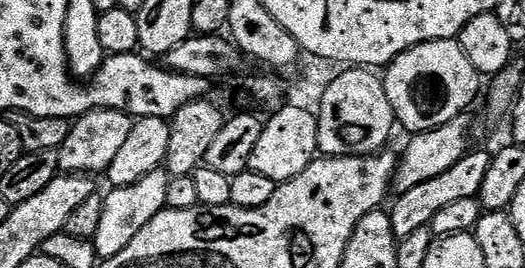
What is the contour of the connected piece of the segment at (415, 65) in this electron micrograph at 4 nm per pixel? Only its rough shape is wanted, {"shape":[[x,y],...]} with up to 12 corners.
{"shape":[[460,41],[405,50],[383,74],[408,132],[466,113],[483,78]]}

